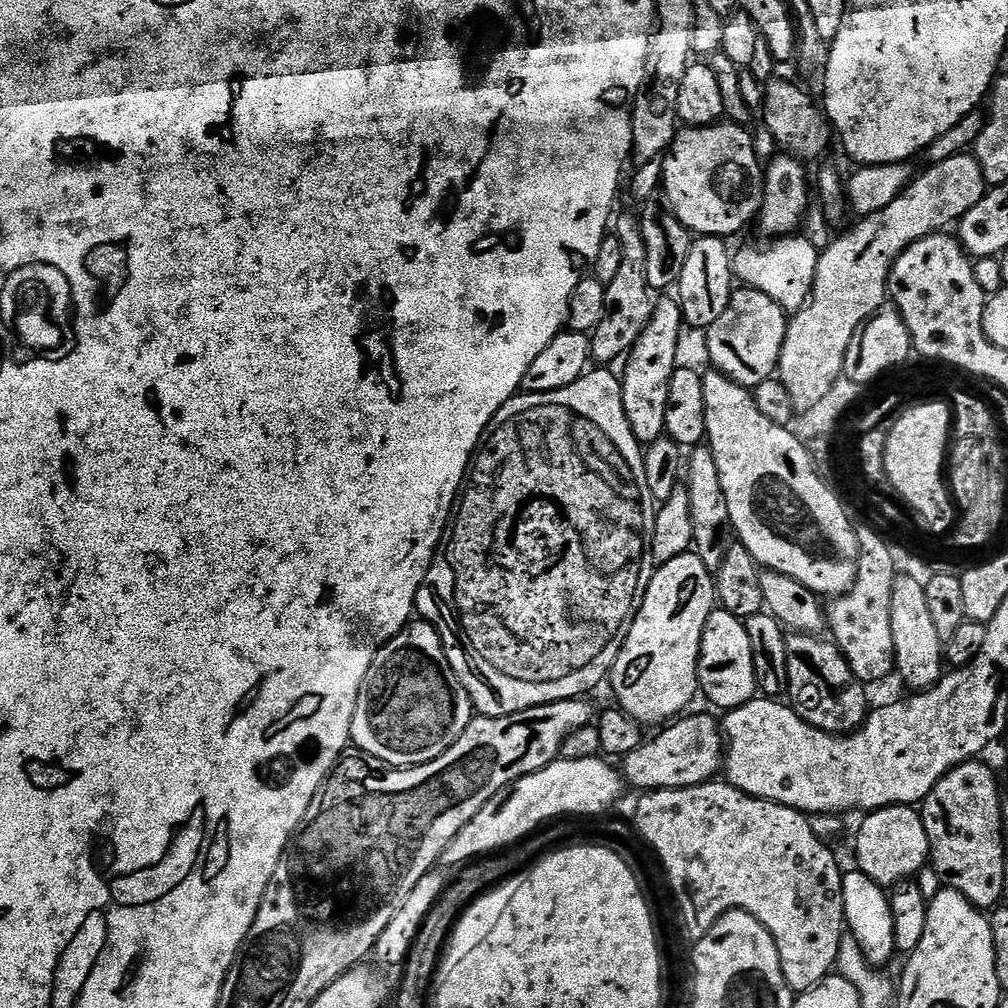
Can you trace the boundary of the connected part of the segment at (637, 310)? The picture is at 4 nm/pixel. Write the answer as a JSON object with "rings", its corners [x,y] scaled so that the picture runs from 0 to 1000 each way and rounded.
{"rings":[[[628,209],[614,214],[615,211],[609,218],[609,233],[617,244],[617,261],[609,280],[601,283],[599,314],[585,331],[587,357],[595,363],[607,363],[614,353],[615,356],[622,354],[637,327],[641,327],[649,305],[649,294],[641,280],[641,240],[637,236],[634,213]]]}

